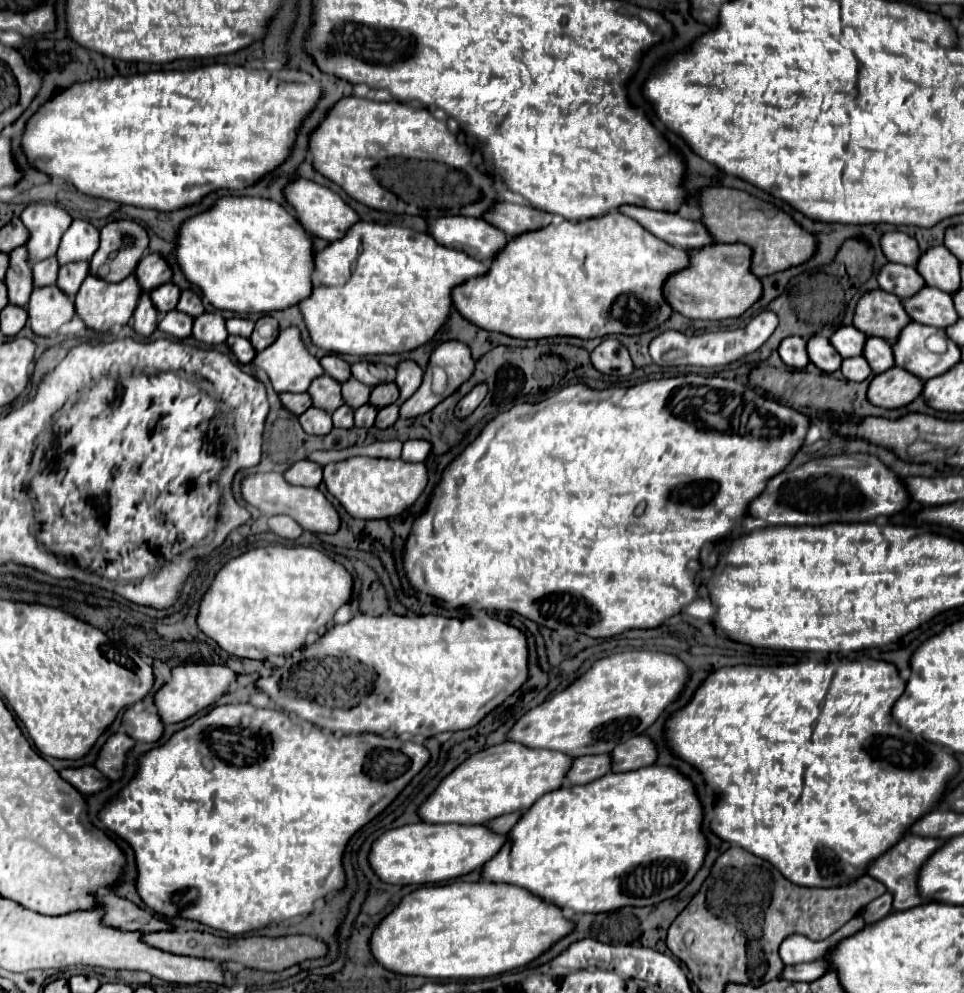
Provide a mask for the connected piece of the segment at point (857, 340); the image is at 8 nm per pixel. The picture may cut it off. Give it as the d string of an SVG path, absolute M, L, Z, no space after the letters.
M841 327L831 335L831 345L839 351L843 359L861 355L865 341L867 341L867 335L855 327Z

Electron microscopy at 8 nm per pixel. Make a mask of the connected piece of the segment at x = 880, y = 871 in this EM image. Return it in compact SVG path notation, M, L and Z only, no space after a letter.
M907 835L895 847L891 847L885 855L881 855L879 859L875 859L869 865L869 875L879 879L881 883L885 883L887 891L891 891L895 895L895 899L893 899L893 909L895 911L905 911L909 907L917 907L917 905L923 903L921 897L917 897L917 889L913 889L913 881L917 881L917 869L921 869L921 865L925 865L925 861L929 859L929 853L931 851L935 853L943 843L945 843L943 839Z

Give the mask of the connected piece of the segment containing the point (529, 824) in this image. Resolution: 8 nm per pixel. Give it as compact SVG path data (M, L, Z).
M651 765L651 767L641 767L637 771L627 771L627 773L607 773L601 779L595 779L587 785L567 785L557 791L545 793L541 799L537 799L535 805L523 813L521 821L513 827L513 831L507 833L509 841L501 847L501 851L491 861L485 863L483 877L485 877L485 881L493 881L493 883L513 883L513 885L525 887L531 893L543 897L545 901L559 905L561 909L569 907L569 911L573 911L573 913L603 913L603 911L615 911L621 907L657 905L665 899L677 897L703 867L709 843L707 843L707 837L703 835L701 827L703 827L703 807L697 797L695 785L689 777L681 775L675 767Z

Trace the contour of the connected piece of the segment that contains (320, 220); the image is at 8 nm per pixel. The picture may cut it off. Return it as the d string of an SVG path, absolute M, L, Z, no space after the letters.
M297 179L297 181L289 183L285 189L285 197L291 203L291 207L295 209L301 225L307 231L311 231L315 237L321 237L327 241L337 241L341 237L345 237L345 231L349 231L349 225L355 225L355 221L359 219L357 211L351 209L335 191L331 191L329 187L317 185L309 179Z

